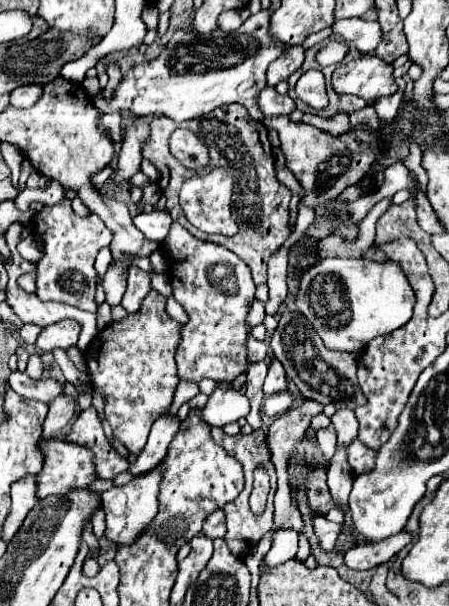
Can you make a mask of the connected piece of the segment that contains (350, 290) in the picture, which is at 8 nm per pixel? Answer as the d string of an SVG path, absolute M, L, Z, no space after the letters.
M324 259L320 265L312 265L300 277L294 305L312 323L316 333L322 337L326 349L332 351L356 351L366 347L378 335L388 335L394 329L408 323L416 303L416 293L404 273L392 259L388 261L366 261L366 259Z

